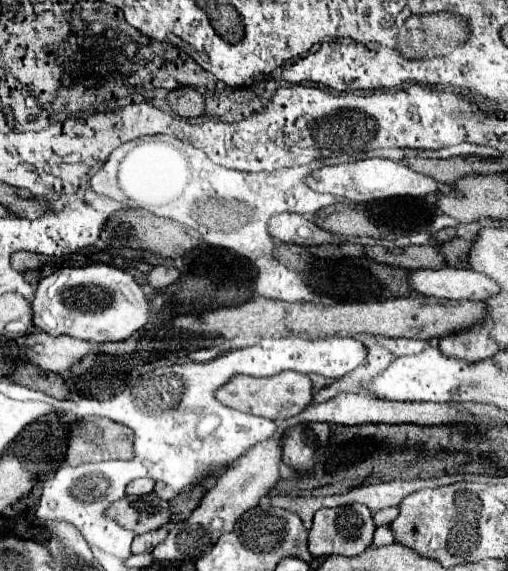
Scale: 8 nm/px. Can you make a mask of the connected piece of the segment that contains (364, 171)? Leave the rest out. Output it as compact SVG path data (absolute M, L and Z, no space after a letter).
M367 158L367 160L355 160L355 162L343 162L335 166L323 166L319 170L313 170L305 184L315 192L327 192L351 202L371 202L371 200L385 200L393 196L427 196L439 192L439 184L411 168L407 168L401 162L385 160L385 158Z

